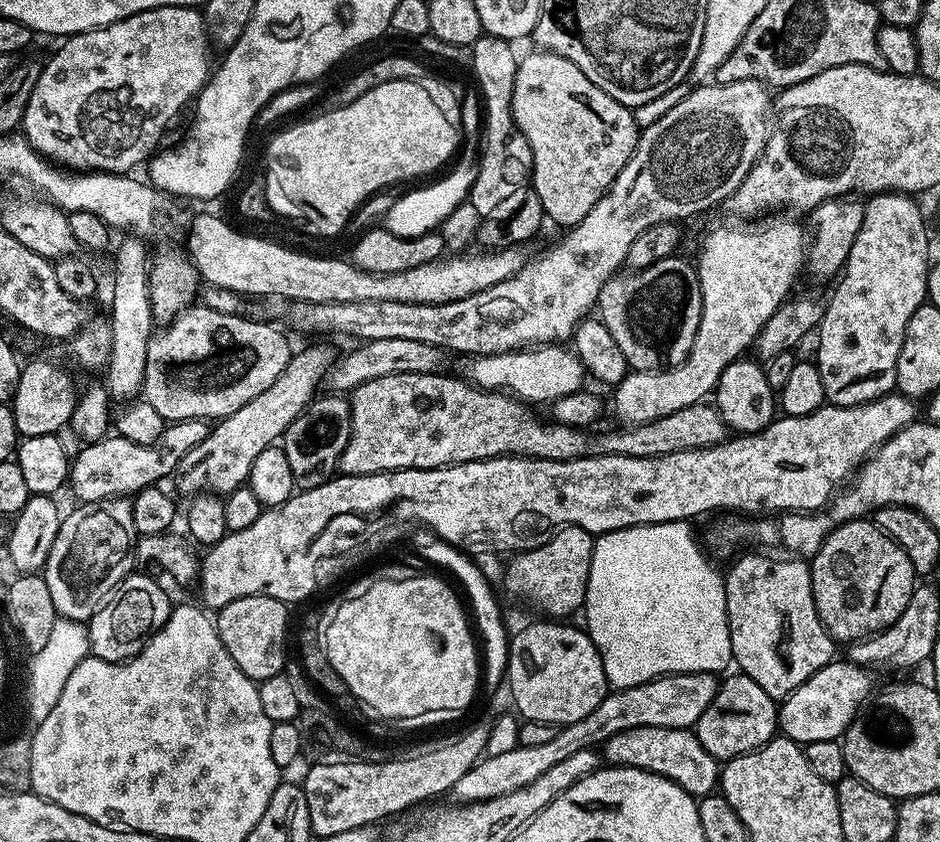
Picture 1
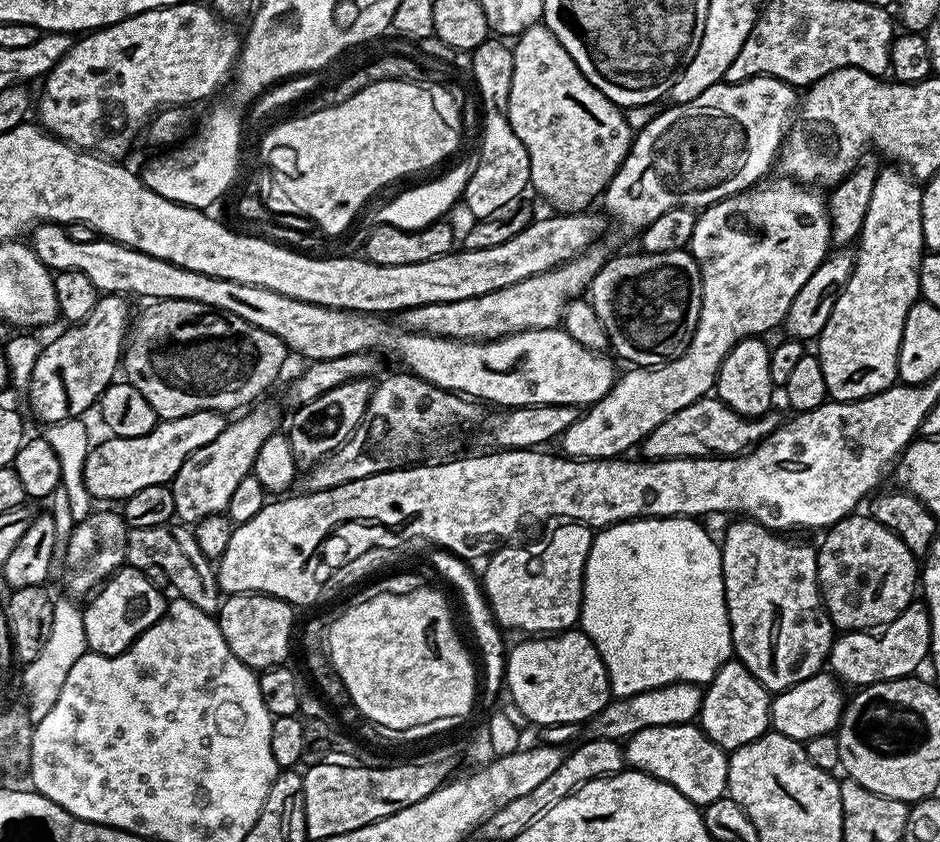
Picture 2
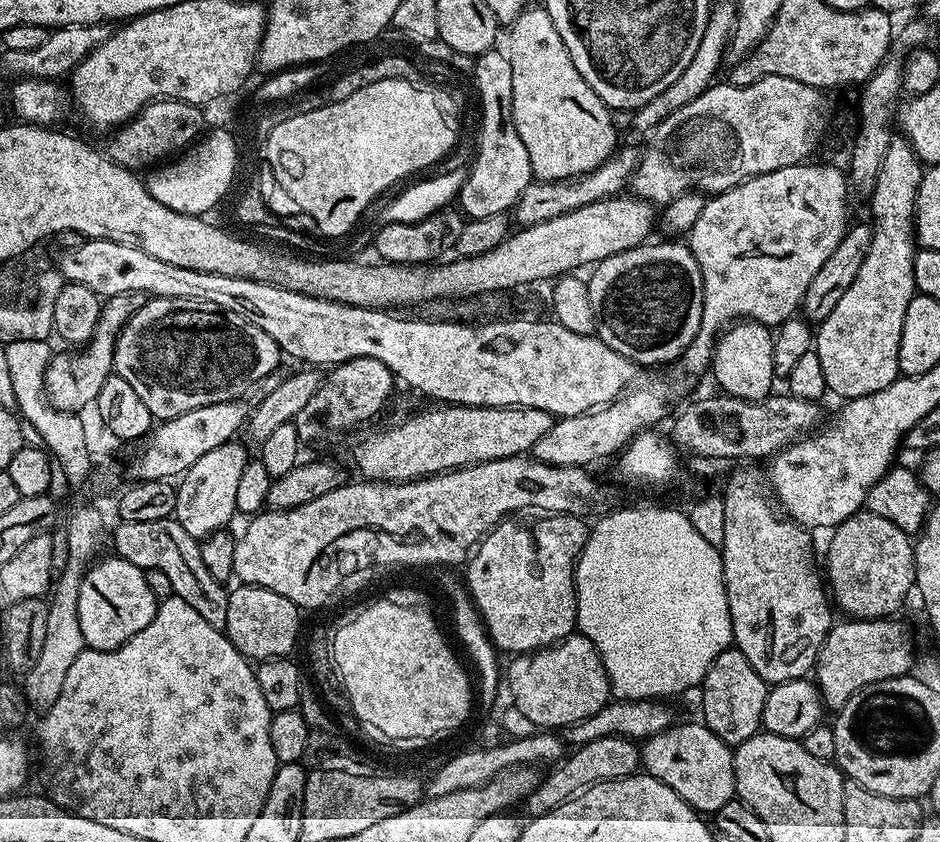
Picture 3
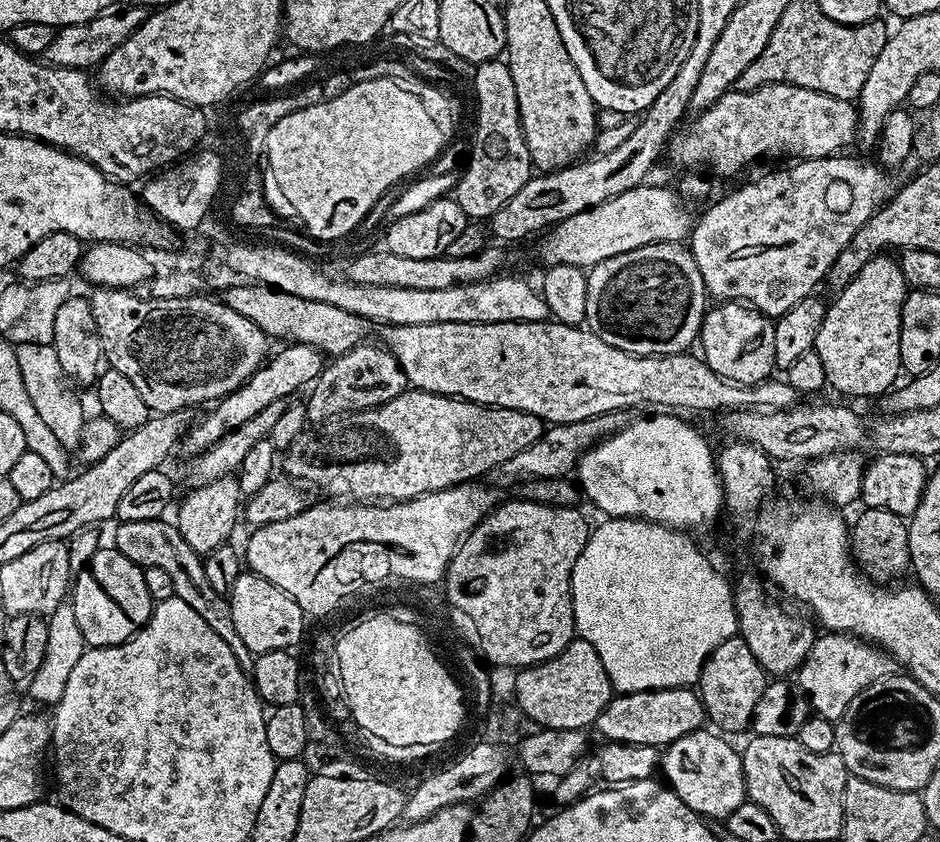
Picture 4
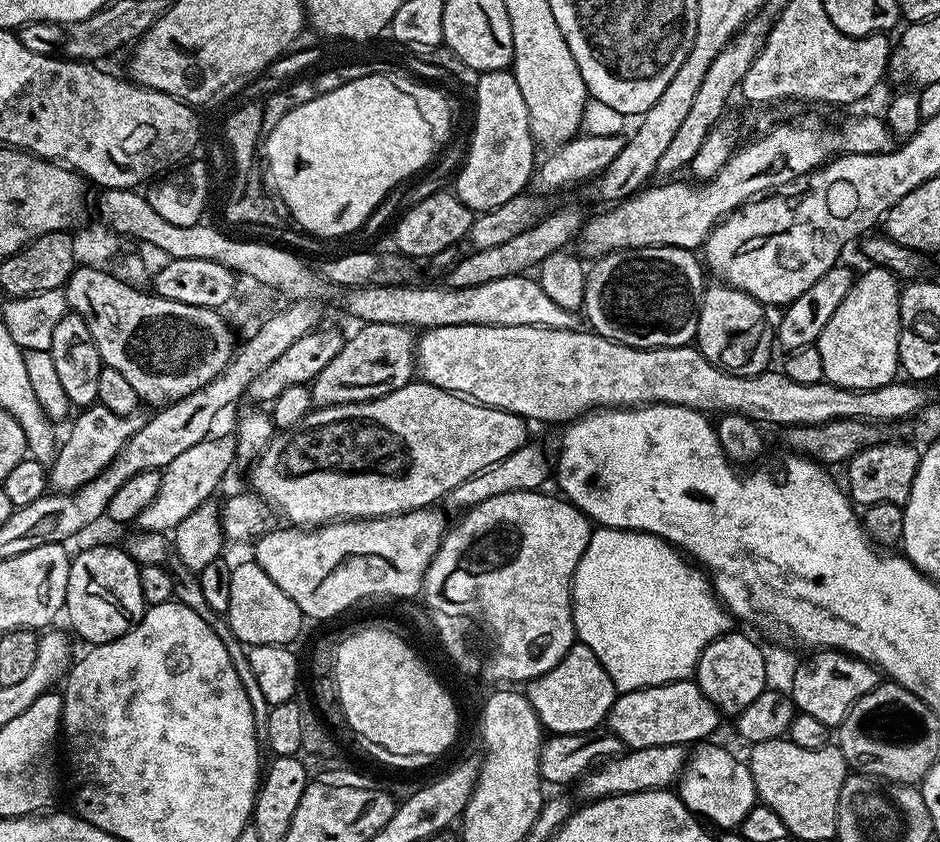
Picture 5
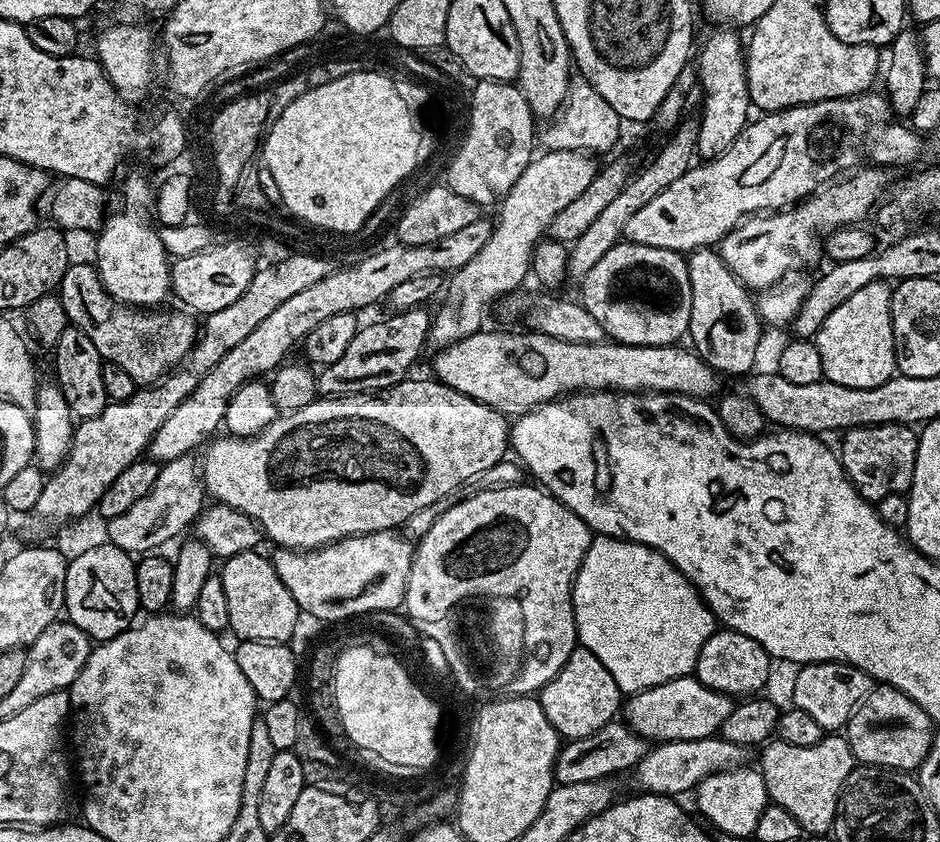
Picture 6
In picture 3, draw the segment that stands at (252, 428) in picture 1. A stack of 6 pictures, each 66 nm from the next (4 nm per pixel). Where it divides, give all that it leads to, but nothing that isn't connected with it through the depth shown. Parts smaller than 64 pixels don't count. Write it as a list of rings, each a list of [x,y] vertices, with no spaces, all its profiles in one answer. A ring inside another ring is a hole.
[[[229,442],[210,450],[210,454],[202,454],[202,458],[186,469],[175,485],[174,519],[182,526],[182,530],[186,530],[186,534],[196,540],[201,541],[205,536],[227,529],[232,516],[237,515],[234,498],[238,495],[238,481],[242,479],[242,470],[248,465],[250,453],[236,443]]]

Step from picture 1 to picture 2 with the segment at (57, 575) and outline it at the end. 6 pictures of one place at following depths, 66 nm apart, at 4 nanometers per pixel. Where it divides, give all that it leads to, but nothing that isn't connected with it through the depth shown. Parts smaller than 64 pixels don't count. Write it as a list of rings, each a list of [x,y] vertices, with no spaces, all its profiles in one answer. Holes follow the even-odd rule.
[[[100,510],[93,512],[73,527],[67,537],[69,540],[64,554],[64,584],[71,597],[87,597],[123,567],[127,529],[127,524],[119,513]]]

